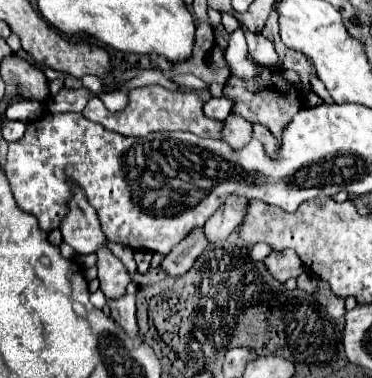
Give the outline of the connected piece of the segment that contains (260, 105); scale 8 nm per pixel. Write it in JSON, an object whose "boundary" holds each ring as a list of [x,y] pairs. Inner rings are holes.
{"boundary":[[[257,64],[257,74],[249,80],[239,78],[239,76],[229,76],[225,88],[223,88],[223,96],[227,96],[233,102],[233,114],[245,118],[251,124],[265,124],[271,134],[277,138],[277,142],[281,142],[285,124],[291,122],[293,114],[297,114],[303,108],[303,98],[301,92],[283,78],[283,70],[275,68],[275,66],[261,66]]]}

